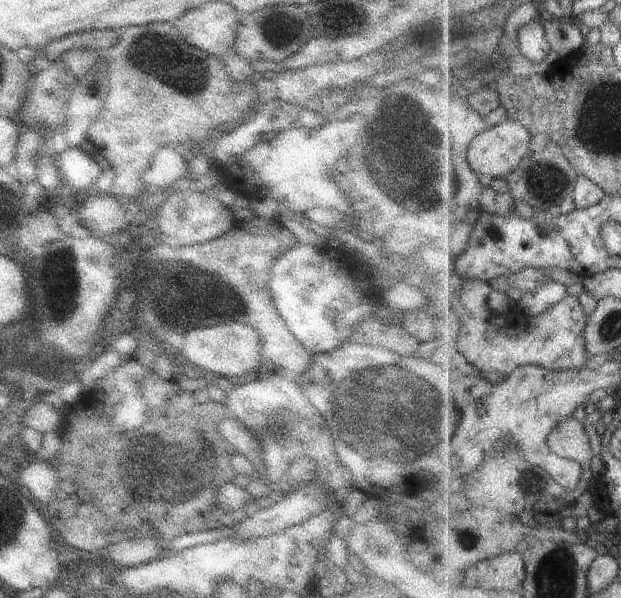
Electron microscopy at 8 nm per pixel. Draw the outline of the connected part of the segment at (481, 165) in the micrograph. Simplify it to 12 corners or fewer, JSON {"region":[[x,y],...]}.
{"region":[[504,121],[473,140],[469,162],[486,179],[515,172],[532,132]]}

